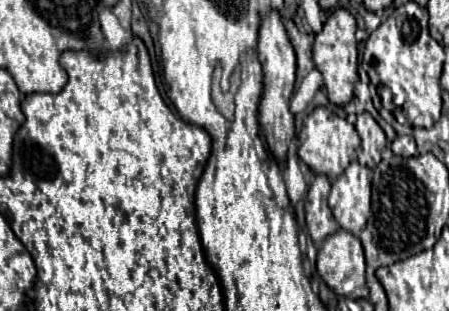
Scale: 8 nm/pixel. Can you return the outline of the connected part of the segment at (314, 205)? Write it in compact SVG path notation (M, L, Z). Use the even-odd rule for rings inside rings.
M318 173L314 183L308 189L308 197L304 203L306 225L314 243L324 241L324 237L340 229L340 225L334 221L334 215L330 213L330 207L328 207L328 193L330 193L330 181L326 175Z

